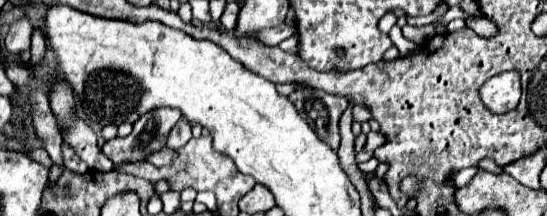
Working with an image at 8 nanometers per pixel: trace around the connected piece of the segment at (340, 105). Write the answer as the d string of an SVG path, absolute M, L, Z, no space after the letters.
M299 87L291 93L291 103L299 109L299 115L313 127L321 141L329 143L333 149L339 149L339 117L347 109L349 101L325 91Z

